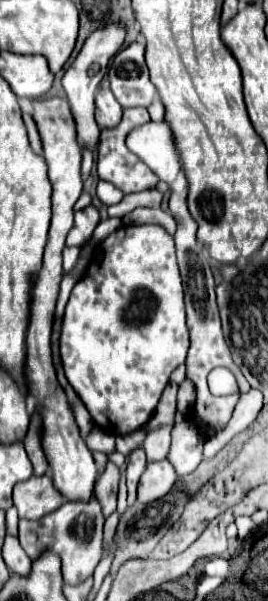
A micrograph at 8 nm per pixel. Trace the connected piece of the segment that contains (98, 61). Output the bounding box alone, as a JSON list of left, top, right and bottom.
[62,21,126,151]

